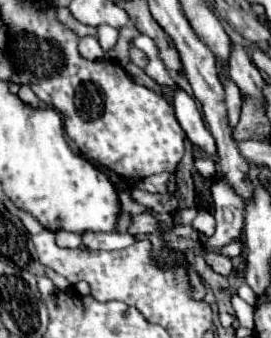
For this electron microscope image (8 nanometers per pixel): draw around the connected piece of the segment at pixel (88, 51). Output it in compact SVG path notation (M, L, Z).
M86 36L78 42L78 50L82 54L82 58L86 60L102 60L104 58L104 50L100 48L98 40L92 38L92 36Z

